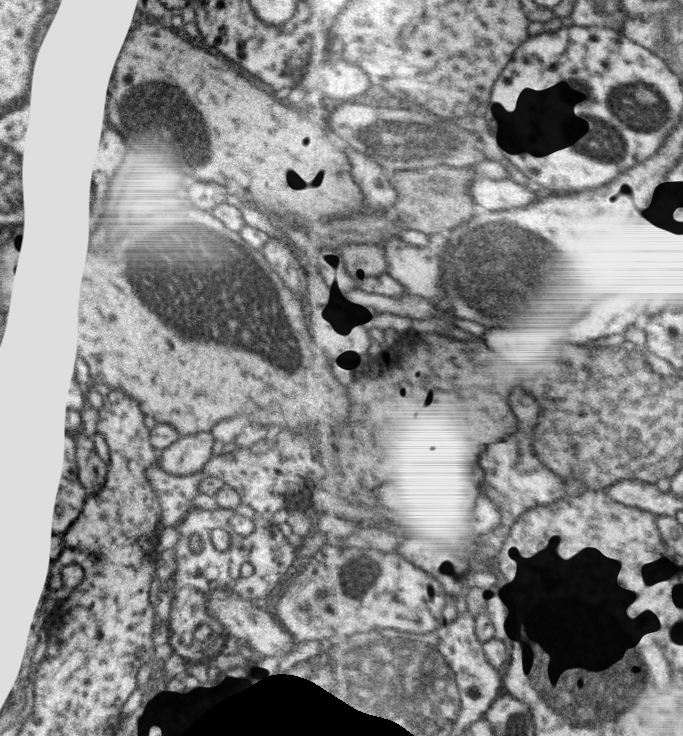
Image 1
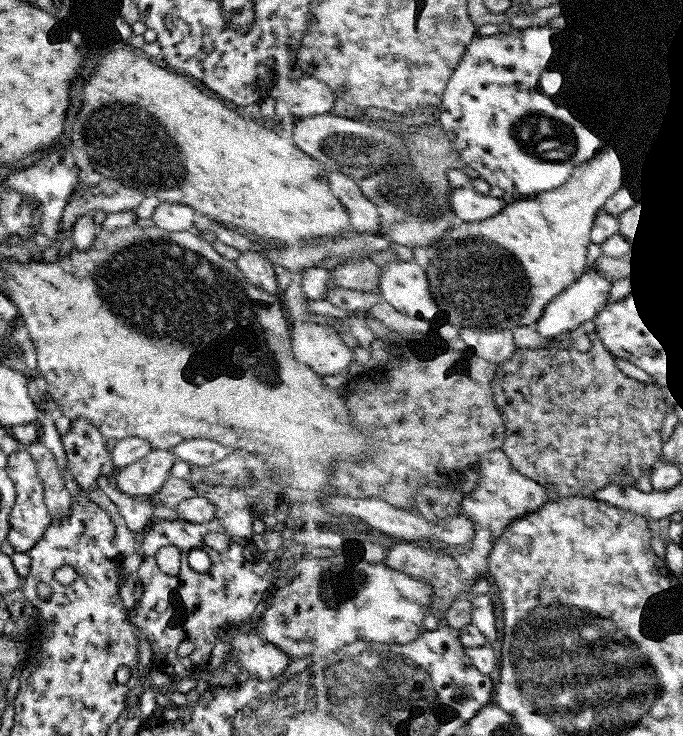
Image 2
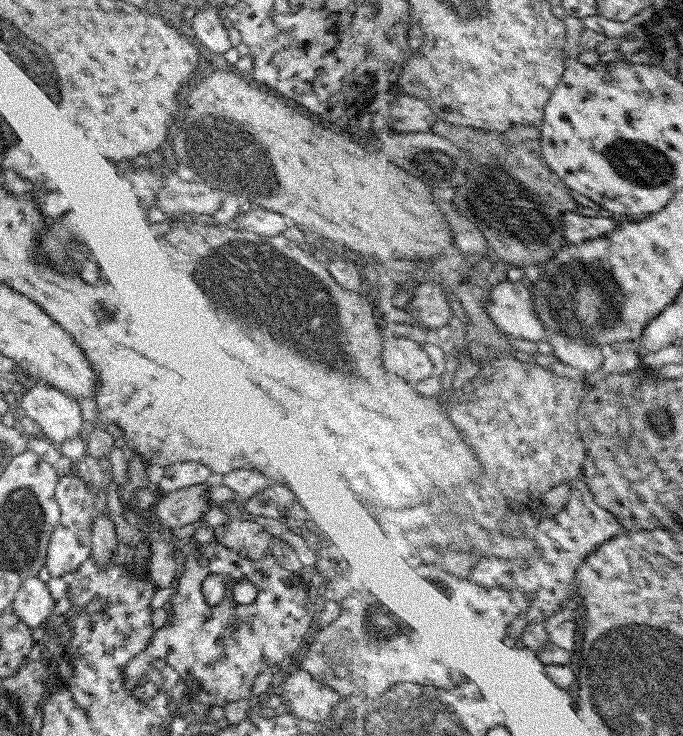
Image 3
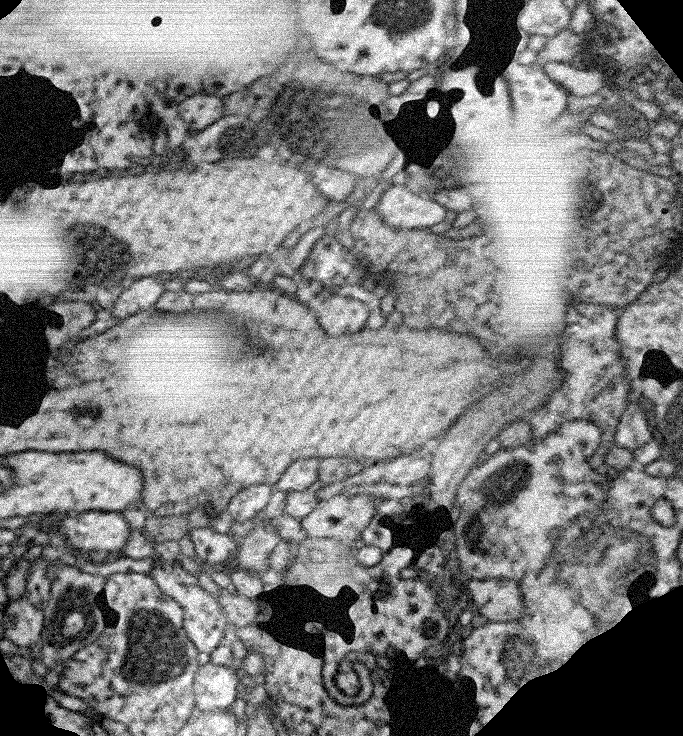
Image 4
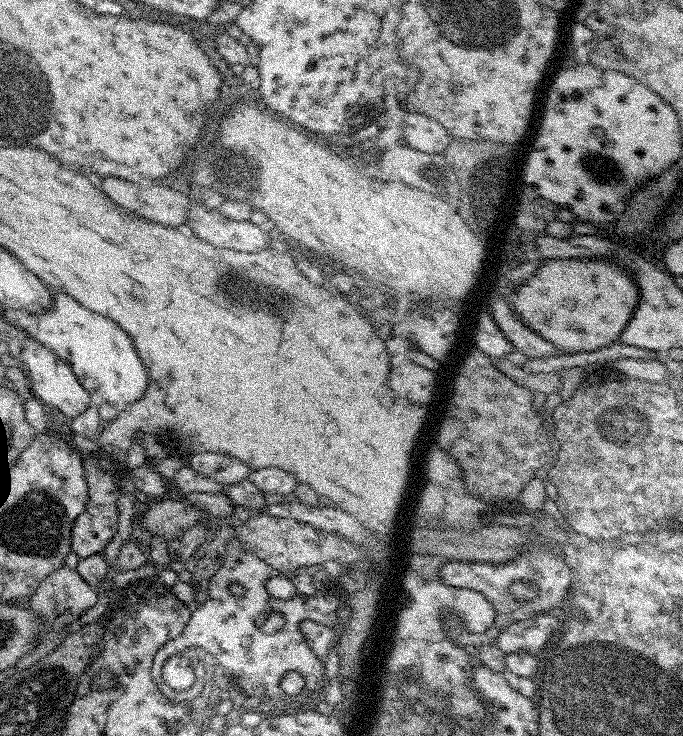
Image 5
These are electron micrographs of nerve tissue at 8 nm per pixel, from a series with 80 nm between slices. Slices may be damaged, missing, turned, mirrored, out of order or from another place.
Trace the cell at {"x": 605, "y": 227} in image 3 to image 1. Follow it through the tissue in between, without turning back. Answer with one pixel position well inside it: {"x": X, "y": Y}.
{"x": 506, "y": 194}

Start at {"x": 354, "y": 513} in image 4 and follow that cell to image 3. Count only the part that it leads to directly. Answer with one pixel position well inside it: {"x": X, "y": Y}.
{"x": 247, "y": 539}

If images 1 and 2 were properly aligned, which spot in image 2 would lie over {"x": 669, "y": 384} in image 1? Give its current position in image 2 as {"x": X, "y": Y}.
{"x": 630, "y": 382}

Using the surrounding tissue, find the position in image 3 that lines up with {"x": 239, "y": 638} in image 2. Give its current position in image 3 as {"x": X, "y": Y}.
{"x": 280, "y": 671}

